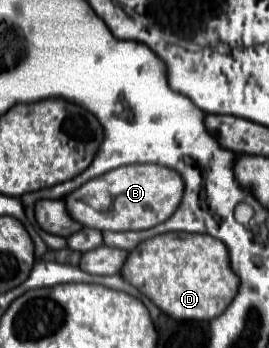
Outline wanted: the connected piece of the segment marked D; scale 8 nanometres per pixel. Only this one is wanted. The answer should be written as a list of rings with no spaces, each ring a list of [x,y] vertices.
[[[169,232],[135,246],[119,276],[173,320],[213,320],[233,300],[239,280],[229,268],[227,248],[205,234]]]

